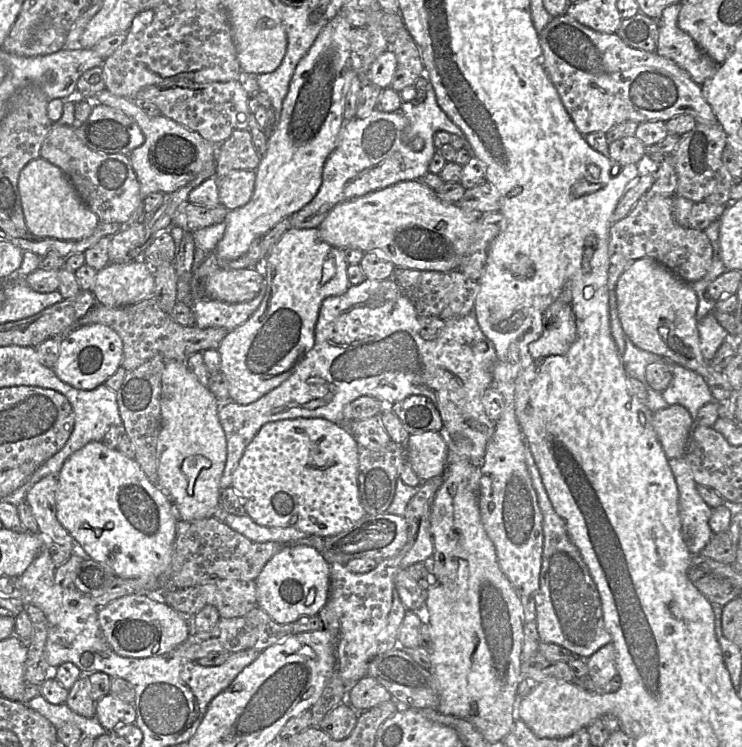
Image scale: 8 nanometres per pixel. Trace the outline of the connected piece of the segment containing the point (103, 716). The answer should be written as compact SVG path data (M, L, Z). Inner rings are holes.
M107 694L96 702L96 718L106 731L136 721L134 704L127 703L118 697Z

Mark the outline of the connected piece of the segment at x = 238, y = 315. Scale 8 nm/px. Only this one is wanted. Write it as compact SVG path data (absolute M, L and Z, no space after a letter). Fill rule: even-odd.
M265 279L257 296L250 301L227 303L199 297L194 301L195 326L220 327L232 331L245 323L261 304L266 292Z

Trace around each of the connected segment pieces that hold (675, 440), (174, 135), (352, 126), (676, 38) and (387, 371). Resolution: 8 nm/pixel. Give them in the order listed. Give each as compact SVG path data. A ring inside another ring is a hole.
M670 405L653 412L653 429L668 459L684 456L695 424L689 411L681 405Z
M104 88L87 101L119 109L140 127L145 140L128 157L139 181L143 200L153 192L167 194L178 190L195 179L206 167L212 167L216 162L219 144L209 142L197 132L162 115L149 117L132 99L113 95Z
M431 83L427 86L426 97L423 102L402 102L399 111L382 112L374 110L364 119L355 117L345 122L339 132L337 146L324 163L322 183L317 194L308 204L290 216L291 228L318 228L328 213L341 202L364 196L401 181L421 178L429 172L429 164L436 153L433 137L436 132L441 130L447 131L450 134L456 134L460 139L464 137L462 130L439 107Z
M680 3L666 7L659 23L656 53L672 60L700 86L717 71L720 64L702 51L693 38L678 27Z
M366 278L358 285L350 285L348 290L340 296L330 296L323 300L318 320L315 326L315 343L313 348L299 361L293 374L282 382L278 387L263 395L257 401L247 405L241 405L233 401L219 403L218 417L220 424L224 430L227 442L227 459L223 474L220 480L221 490L232 485L233 472L241 459L244 450L258 433L260 428L268 423L277 420L295 419L295 418L323 418L339 425L348 427L343 410L346 404L352 402L361 396L371 396L384 404L391 405L397 401L401 401L411 395L423 395L429 398L435 405L441 416L443 427L448 435L458 438L464 438L470 443L470 461L473 465L480 467L483 463L486 447L495 431L495 422L490 420L485 414L481 403L483 392L491 386L492 369L495 362L498 360L493 343L483 334L473 312L456 319L450 319L445 322L443 329L437 338L433 340L424 340L419 334L418 315L413 303L401 291L393 278L383 280L371 280Z

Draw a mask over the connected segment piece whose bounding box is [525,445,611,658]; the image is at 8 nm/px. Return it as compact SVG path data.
M528 445L525 461L543 519L540 584L534 594L537 630L542 642L558 644L577 656L589 658L611 643L611 635L604 625L600 595L578 548L568 536L564 520L553 508Z

